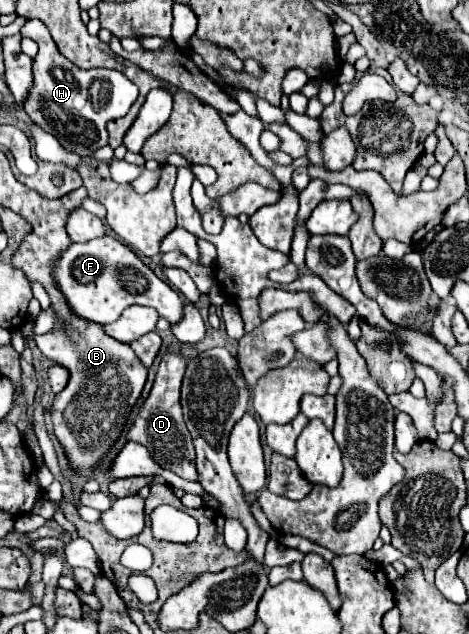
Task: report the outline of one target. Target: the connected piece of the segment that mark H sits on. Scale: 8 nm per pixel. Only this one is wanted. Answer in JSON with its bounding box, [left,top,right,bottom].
[22,19,138,157]

